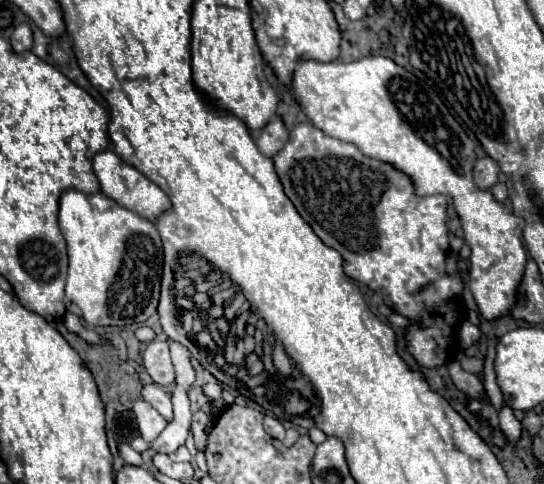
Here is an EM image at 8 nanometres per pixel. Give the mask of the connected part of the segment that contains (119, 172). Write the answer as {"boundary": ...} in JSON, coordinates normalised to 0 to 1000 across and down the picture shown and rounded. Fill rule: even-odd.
{"boundary":[[[195,306],[173,322],[173,360],[180,364],[184,388],[195,405],[210,409],[217,421],[224,421],[228,430],[239,430],[243,438],[254,438],[261,450],[268,450],[276,459],[287,459],[290,442],[313,430],[309,405],[283,376],[276,376],[261,355],[254,355],[246,343],[239,343],[239,339],[232,343],[228,331],[202,306]]]}

